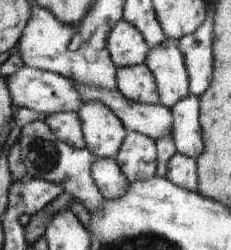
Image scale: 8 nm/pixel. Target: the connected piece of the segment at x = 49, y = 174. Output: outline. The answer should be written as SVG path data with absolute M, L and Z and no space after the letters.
M34 120L22 126L18 141L21 149L21 160L28 178L61 183L65 191L82 202L91 215L96 214L101 209L105 199L92 176L93 163L97 157L88 151L88 147L79 150L66 145L66 142L59 139L44 120Z

